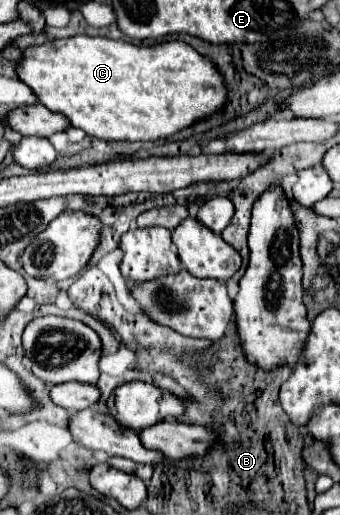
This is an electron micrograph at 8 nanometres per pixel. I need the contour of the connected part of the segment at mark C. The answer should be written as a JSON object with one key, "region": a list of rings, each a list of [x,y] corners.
{"region":[[[72,36],[60,38],[52,44],[30,46],[22,52],[16,64],[18,78],[30,86],[40,104],[52,112],[64,114],[72,126],[82,128],[90,138],[100,140],[160,140],[194,124],[196,120],[216,112],[226,98],[224,78],[214,64],[200,56],[190,44],[170,40],[154,46],[138,46],[126,40],[112,40],[102,36]]]}

